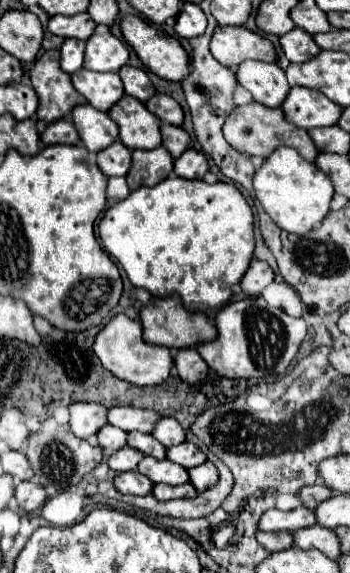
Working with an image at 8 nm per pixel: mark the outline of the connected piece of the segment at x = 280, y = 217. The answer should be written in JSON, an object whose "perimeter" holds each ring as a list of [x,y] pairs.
{"perimeter":[[[282,146],[274,150],[254,174],[254,190],[266,214],[286,232],[306,234],[318,224],[330,210],[330,200],[334,194],[330,178],[322,174],[314,164],[306,162],[294,148]]]}

